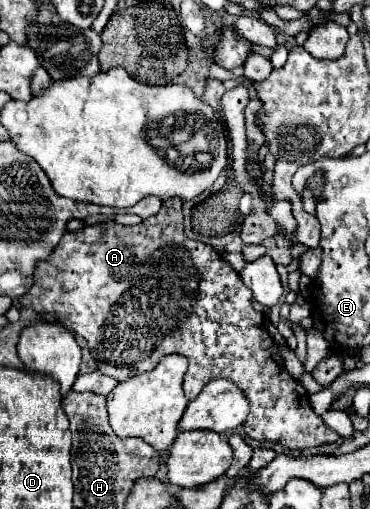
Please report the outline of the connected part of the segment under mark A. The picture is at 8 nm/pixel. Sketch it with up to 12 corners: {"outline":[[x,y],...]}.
{"outline":[[182,201],[68,231],[22,301],[126,381],[230,379],[254,441],[340,437]]}

